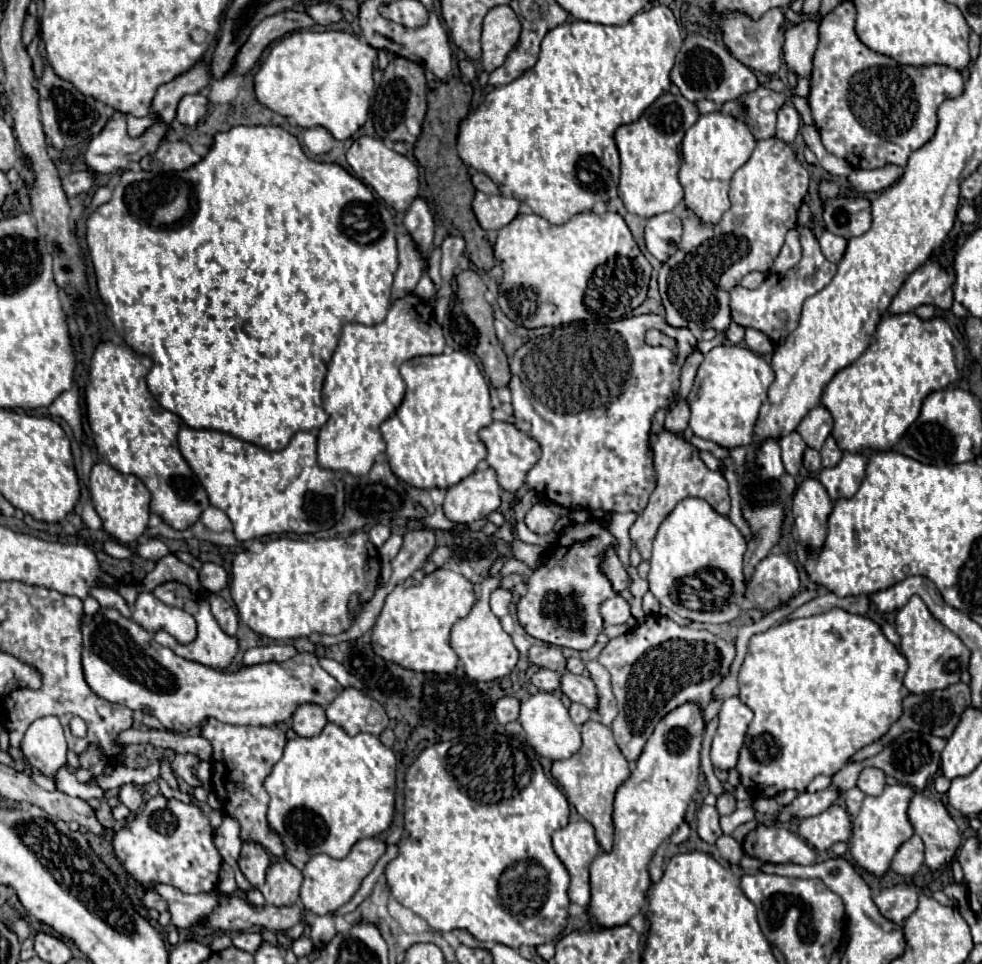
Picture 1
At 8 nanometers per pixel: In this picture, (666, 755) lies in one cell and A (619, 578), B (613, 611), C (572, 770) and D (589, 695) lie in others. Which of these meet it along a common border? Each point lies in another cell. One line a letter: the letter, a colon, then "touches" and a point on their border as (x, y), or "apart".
A: apart
B: apart
C: touches (612, 810)
D: apart

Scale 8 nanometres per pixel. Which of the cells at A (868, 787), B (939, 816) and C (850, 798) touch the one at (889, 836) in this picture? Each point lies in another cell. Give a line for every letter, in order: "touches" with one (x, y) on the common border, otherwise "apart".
A: touches (878, 795)
B: touches (908, 815)
C: touches (860, 806)

